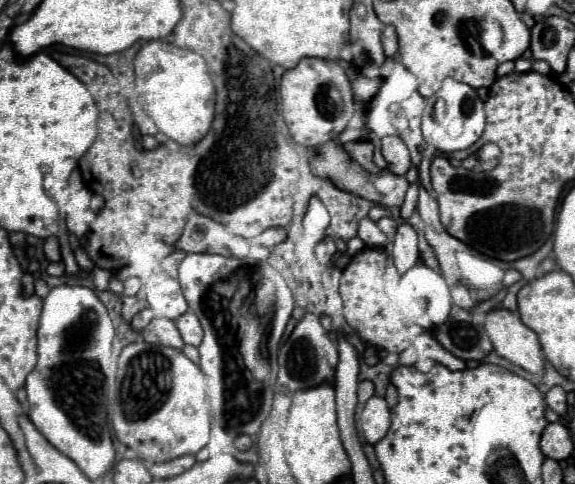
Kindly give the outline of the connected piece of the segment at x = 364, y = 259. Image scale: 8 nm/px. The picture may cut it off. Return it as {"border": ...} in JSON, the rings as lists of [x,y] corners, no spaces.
{"border":[[[369,247],[357,253],[343,269],[339,293],[343,297],[343,315],[347,323],[367,343],[365,361],[369,365],[379,361],[377,349],[387,349],[393,353],[401,353],[407,348],[415,351],[413,339],[421,333],[431,335],[431,329],[447,321],[453,307],[449,287],[441,273],[419,263],[401,275],[395,261],[392,261],[391,253]]]}

